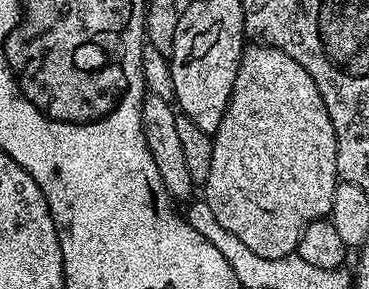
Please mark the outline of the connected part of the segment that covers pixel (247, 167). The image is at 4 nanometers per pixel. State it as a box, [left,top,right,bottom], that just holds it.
[201,42,340,258]

